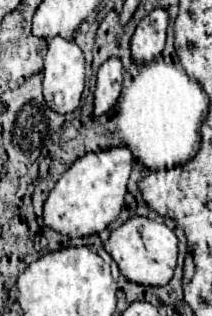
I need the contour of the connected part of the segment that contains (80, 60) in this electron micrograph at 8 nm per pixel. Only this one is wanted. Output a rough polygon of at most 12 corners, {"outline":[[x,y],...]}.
{"outline":[[48,41],[44,99],[72,113],[84,91],[82,49]]}

